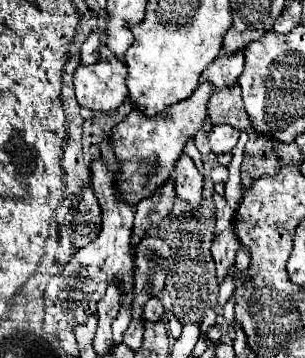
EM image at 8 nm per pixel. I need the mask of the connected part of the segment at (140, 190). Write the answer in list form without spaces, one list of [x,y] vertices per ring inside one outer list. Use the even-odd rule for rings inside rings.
[[[200,81],[190,99],[184,99],[170,111],[146,117],[140,109],[134,109],[120,125],[114,127],[112,147],[116,151],[116,157],[120,159],[118,187],[122,187],[122,199],[126,199],[126,203],[136,205],[140,199],[154,195],[154,191],[158,191],[158,185],[162,187],[162,183],[172,175],[186,141],[198,133],[206,119],[206,105],[212,93],[214,87],[208,81]]]

